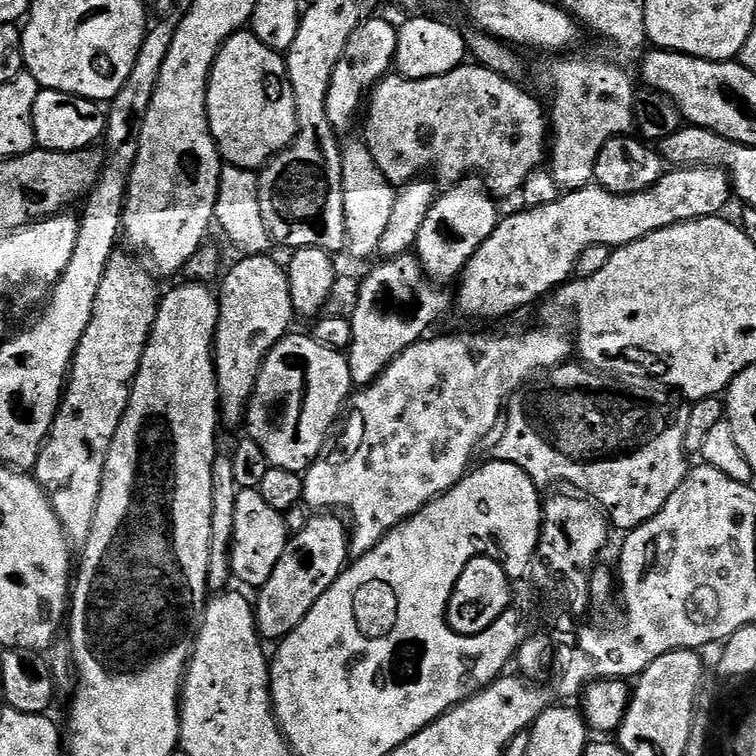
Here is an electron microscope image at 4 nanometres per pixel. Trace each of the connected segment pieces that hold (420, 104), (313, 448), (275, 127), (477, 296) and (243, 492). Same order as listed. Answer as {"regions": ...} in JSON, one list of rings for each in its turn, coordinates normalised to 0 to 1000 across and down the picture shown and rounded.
{"regions":[[[[615,82],[610,85],[608,89],[595,93],[590,98],[575,101],[574,103],[563,103],[562,106],[540,106],[536,101],[528,98],[515,98],[509,101],[489,123],[489,131],[484,138],[484,148],[487,143],[487,160],[481,164],[480,189],[485,190],[503,229],[507,230],[507,233],[513,237],[513,242],[520,246],[544,243],[546,238],[566,230],[566,226],[571,226],[573,230],[570,229],[570,231],[575,234],[583,245],[587,242],[587,246],[602,246],[611,238],[631,233],[638,235],[639,247],[644,250],[652,261],[663,262],[661,259],[677,259],[713,225],[714,216],[717,216],[718,212],[721,216],[722,192],[728,185],[728,159],[722,152],[721,144],[718,148],[718,146],[714,144],[713,135],[709,134],[696,118],[687,116],[680,107],[681,104],[667,101],[661,95],[648,93],[634,82]]],[[[382,442],[369,450],[349,475],[333,532],[325,546],[327,575],[336,585],[341,585],[341,590],[347,590],[358,618],[401,626],[417,608],[423,607],[430,597],[435,586],[434,570],[444,554],[444,560],[451,554],[467,519],[460,472],[454,464],[422,455],[407,442]]],[[[319,40],[291,61],[291,70],[275,106],[275,165],[291,205],[317,222],[348,224],[392,180],[392,126],[381,102],[377,75],[353,63],[332,41]]],[[[894,220],[880,226],[874,237],[852,254],[820,258],[792,246],[779,246],[747,253],[726,270],[714,270],[710,275],[698,275],[694,280],[680,282],[679,286],[668,284],[653,310],[643,315],[643,320],[627,336],[627,341],[622,341],[607,366],[608,407],[619,418],[672,418],[676,413],[706,401],[713,392],[720,392],[724,386],[734,388],[742,378],[753,374],[770,331],[787,323],[813,331],[824,323],[847,317],[861,307],[893,296],[951,286],[959,279],[956,275],[962,272],[963,263],[967,266],[970,259],[968,241],[958,224]]],[[[319,646],[312,652],[310,671],[310,704],[306,724],[307,762],[324,772],[324,779],[343,780],[348,772],[357,770],[357,759],[362,759],[362,749],[368,749],[368,738],[378,728],[384,713],[377,679],[362,675],[354,668],[352,659],[337,646]]]]}

